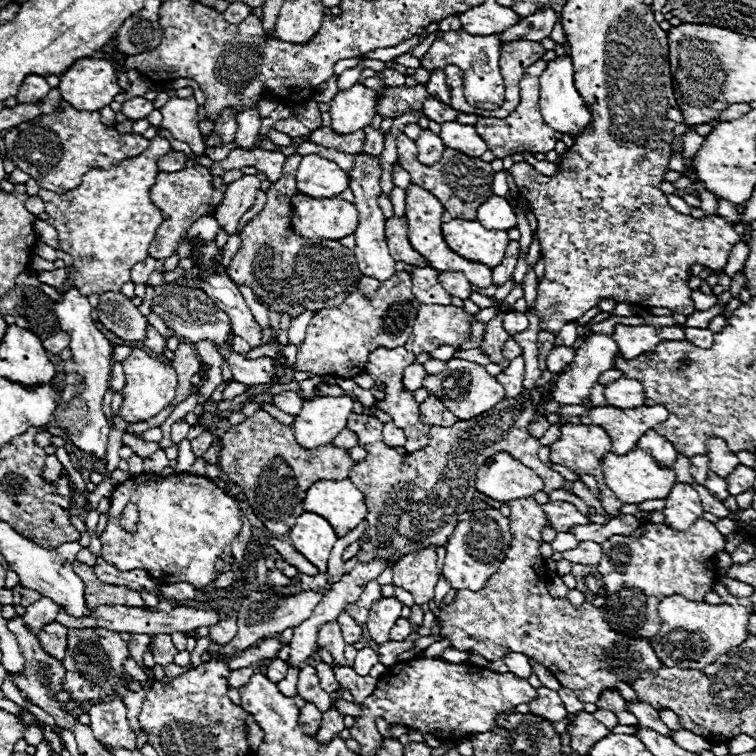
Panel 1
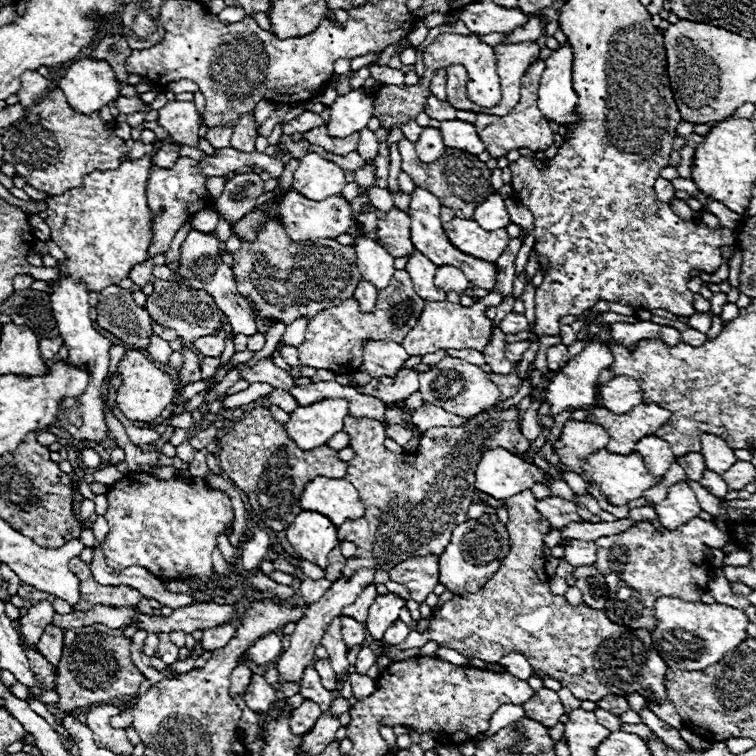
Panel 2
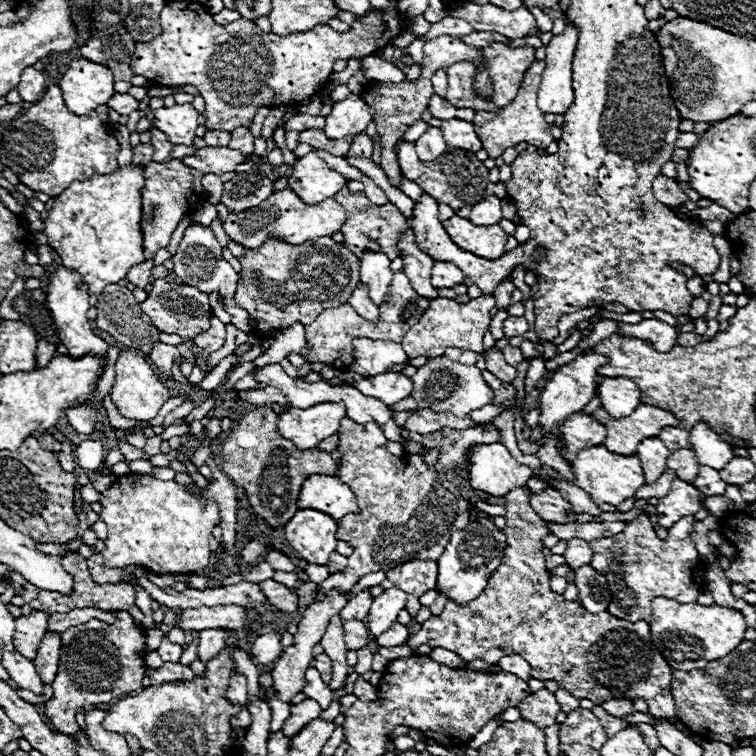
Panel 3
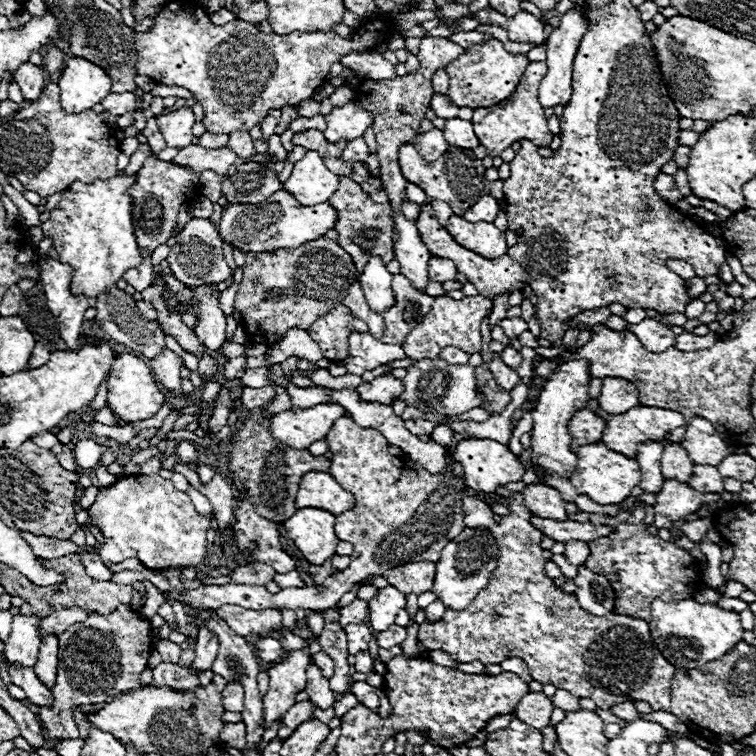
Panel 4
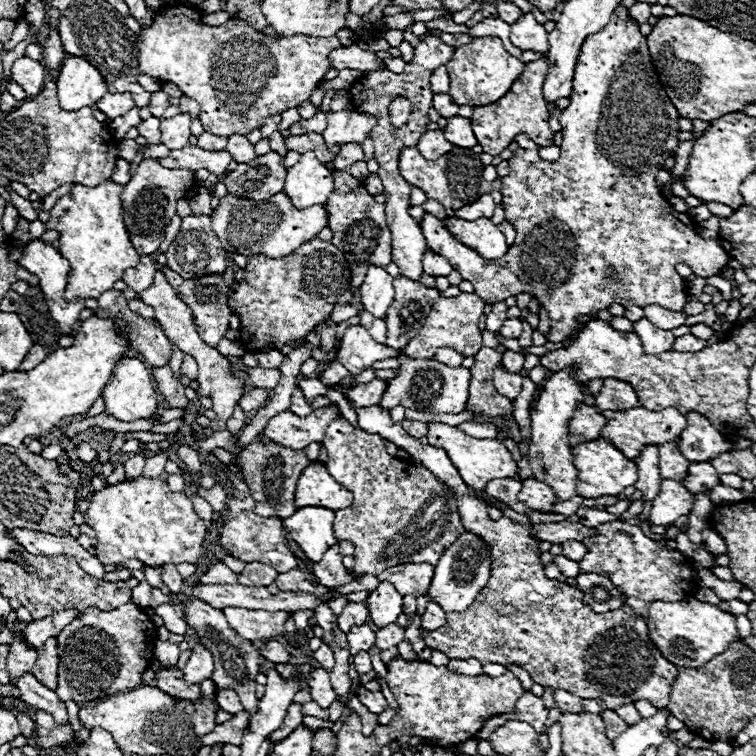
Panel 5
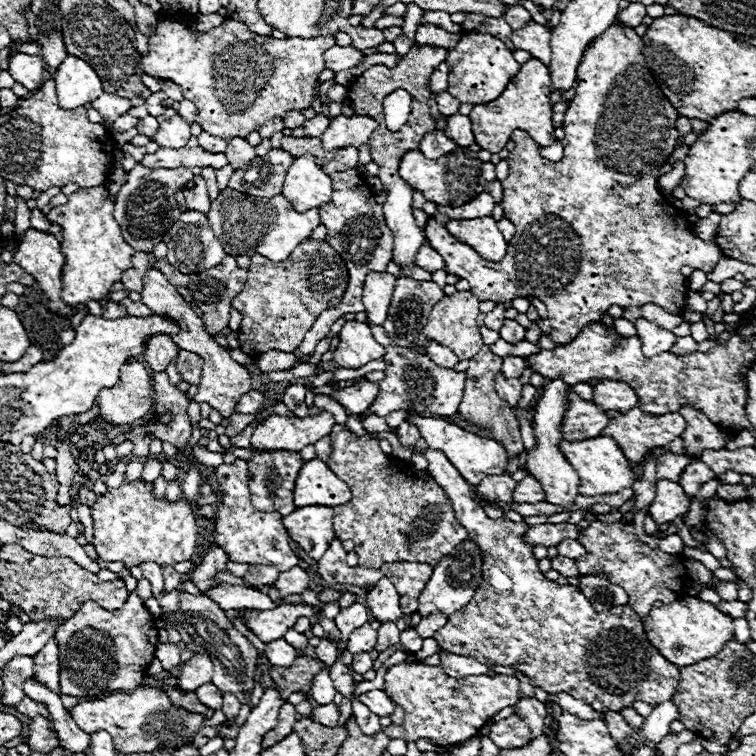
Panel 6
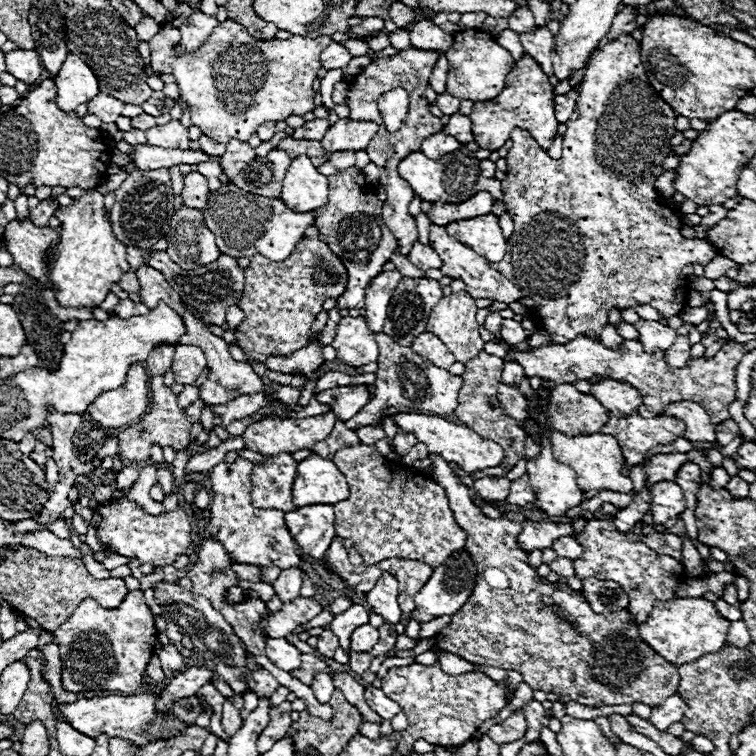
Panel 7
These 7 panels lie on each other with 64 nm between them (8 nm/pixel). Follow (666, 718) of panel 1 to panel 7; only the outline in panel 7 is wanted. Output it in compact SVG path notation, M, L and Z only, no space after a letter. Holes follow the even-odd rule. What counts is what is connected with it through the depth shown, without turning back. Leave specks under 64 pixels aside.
M430 454L434 460L432 476L446 490L450 508L454 512L456 524L466 532L466 550L470 550L472 560L478 568L478 582L470 600L452 616L452 622L436 634L438 646L448 654L460 656L462 660L478 666L494 666L502 670L516 670L522 674L524 682L532 690L554 692L566 702L578 702L584 706L602 704L646 704L658 708L668 696L678 690L680 676L674 664L662 660L642 638L638 636L638 626L632 622L628 610L596 614L582 596L582 592L572 590L568 584L552 584L540 580L536 568L528 566L526 552L516 546L516 536L522 526L518 522L508 522L504 518L488 518L468 496L468 488L460 484L442 456Z

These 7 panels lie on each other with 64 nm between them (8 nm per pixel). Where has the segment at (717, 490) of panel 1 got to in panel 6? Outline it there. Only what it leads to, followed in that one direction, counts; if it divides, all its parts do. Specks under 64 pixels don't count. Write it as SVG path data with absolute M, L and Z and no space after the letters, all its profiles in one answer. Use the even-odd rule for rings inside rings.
M694 460L694 462L690 462L690 464L684 468L684 472L682 472L678 484L682 484L682 488L686 488L686 494L688 494L690 498L694 498L694 496L700 492L702 484L708 482L708 480L712 480L714 476L716 476L716 474L714 474L704 462Z

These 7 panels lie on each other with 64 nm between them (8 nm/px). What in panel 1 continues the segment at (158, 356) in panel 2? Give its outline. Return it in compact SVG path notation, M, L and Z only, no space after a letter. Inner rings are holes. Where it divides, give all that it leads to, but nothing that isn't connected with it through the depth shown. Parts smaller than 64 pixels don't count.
M148 326L148 330L146 330L146 344L144 344L148 350L152 350L152 352L156 352L156 354L164 354L164 350L166 350L166 340L152 328L152 326Z

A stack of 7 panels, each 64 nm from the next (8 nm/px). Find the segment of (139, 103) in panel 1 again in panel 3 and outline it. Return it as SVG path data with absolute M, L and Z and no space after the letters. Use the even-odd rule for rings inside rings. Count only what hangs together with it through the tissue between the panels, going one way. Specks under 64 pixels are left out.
M114 94L114 96L110 98L108 108L116 110L120 116L128 116L130 112L138 110L140 104L138 104L138 100L136 100L134 96L130 96L130 94Z

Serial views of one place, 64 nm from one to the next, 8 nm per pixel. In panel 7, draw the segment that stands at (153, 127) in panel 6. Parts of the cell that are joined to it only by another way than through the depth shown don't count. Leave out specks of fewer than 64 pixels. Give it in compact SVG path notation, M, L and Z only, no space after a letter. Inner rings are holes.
M142 112L142 114L138 114L138 116L130 118L130 120L132 120L132 128L140 128L140 130L148 130L148 128L156 126L154 116L150 116L150 114L146 114L146 112Z

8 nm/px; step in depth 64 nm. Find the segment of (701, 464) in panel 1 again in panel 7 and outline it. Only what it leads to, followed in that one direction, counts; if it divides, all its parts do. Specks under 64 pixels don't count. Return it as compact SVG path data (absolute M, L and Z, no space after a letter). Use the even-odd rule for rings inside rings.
M674 452L674 454L656 454L654 458L650 458L650 462L646 464L646 486L650 488L652 484L660 482L660 480L674 480L678 468L688 462L688 456L682 452Z

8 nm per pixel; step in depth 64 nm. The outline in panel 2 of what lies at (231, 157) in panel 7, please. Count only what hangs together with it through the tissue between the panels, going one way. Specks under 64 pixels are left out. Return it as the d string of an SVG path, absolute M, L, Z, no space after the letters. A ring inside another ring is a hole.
M246 114L234 126L230 148L236 148L240 152L254 152L254 140L256 138L258 138L258 134L254 130L254 116Z

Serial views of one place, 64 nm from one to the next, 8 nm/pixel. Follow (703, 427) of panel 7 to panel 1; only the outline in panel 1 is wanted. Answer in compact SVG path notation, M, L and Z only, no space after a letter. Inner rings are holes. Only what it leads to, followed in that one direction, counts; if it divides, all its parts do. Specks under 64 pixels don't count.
M708 438L708 456L710 456L710 470L718 476L728 476L740 462L736 454L728 448L728 444L722 438Z

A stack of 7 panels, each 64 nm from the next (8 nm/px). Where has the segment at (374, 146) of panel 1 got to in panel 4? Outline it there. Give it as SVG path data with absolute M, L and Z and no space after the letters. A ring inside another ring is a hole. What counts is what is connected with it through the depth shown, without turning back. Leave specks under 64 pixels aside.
M364 138L348 142L340 156L340 160L344 160L344 162L366 162L366 158L368 158L368 146L366 146Z

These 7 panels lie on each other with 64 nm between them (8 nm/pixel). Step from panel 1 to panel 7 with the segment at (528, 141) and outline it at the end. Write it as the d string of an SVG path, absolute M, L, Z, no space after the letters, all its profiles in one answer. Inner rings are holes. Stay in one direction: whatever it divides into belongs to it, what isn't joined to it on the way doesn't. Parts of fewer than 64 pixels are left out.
M524 54L514 62L514 68L506 76L504 90L494 100L474 102L470 120L474 120L474 142L484 150L498 150L504 146L512 128L516 126L532 132L536 142L548 150L558 128L558 120L554 118L554 90L548 82L548 76L528 54Z

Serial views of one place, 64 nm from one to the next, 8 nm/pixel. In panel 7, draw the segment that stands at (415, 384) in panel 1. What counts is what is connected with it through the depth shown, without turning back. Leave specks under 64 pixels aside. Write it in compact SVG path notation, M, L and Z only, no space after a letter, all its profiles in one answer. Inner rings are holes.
M336 386L330 390L324 390L316 396L318 402L326 402L330 410L334 412L336 420L350 420L360 412L364 404L368 404L368 390L364 386Z

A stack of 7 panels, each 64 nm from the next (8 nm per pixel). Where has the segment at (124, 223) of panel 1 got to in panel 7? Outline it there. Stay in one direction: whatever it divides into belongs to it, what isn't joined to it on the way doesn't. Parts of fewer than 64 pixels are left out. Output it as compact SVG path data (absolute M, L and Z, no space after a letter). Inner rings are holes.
M88 190L76 198L72 206L62 206L58 216L60 238L58 244L46 252L48 280L56 286L54 296L62 308L94 308L100 306L114 282L120 282L122 274L130 270L126 262L126 246L116 240L110 218L104 216L104 196L98 190Z

